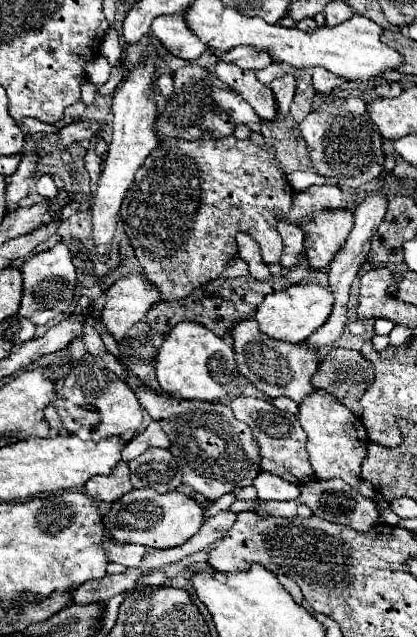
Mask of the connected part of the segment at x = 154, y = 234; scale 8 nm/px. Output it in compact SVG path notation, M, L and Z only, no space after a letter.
M204 136L202 140L192 142L168 140L158 144L136 172L136 180L124 196L120 218L124 222L124 232L128 234L136 252L136 258L144 268L146 280L160 290L162 300L172 300L188 296L208 280L250 274L248 262L238 256L238 232L246 232L258 242L264 264L280 262L282 238L276 226L284 220L280 212L290 212L292 194L292 186L280 170L278 158L270 146L262 148L250 140L236 140L234 136L220 140Z

